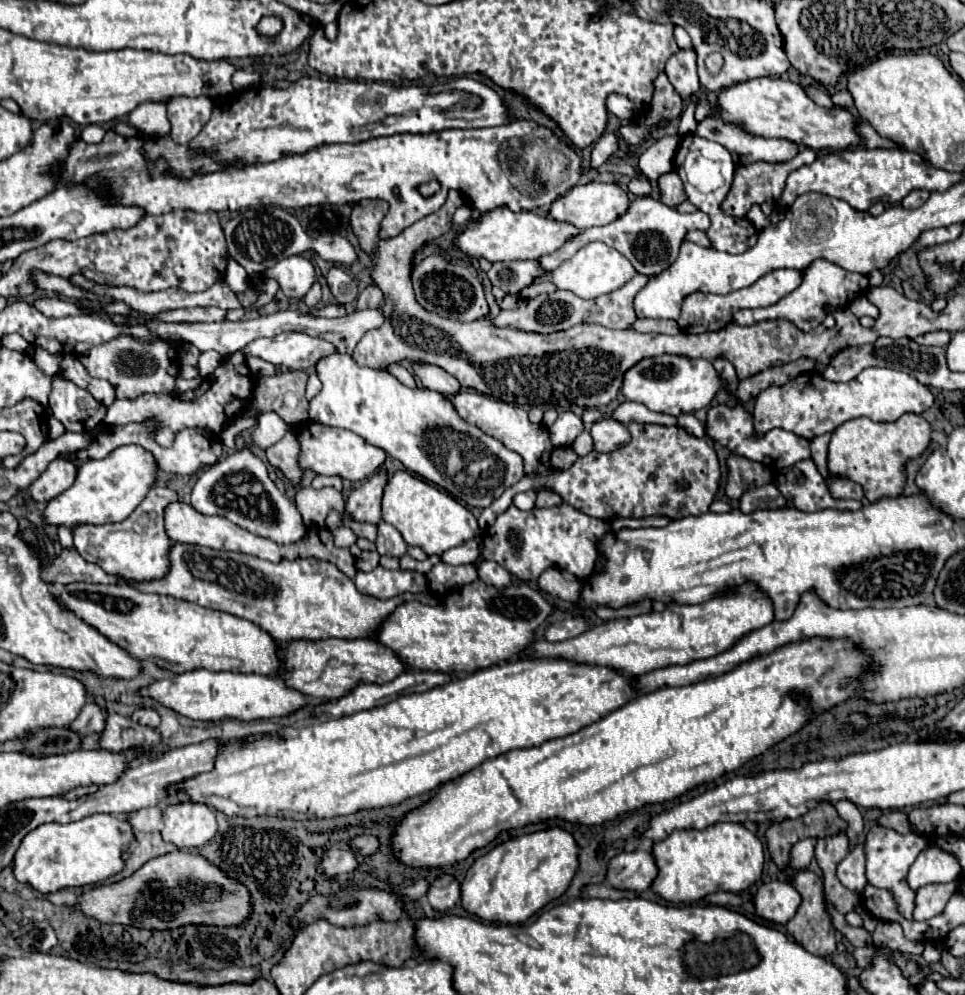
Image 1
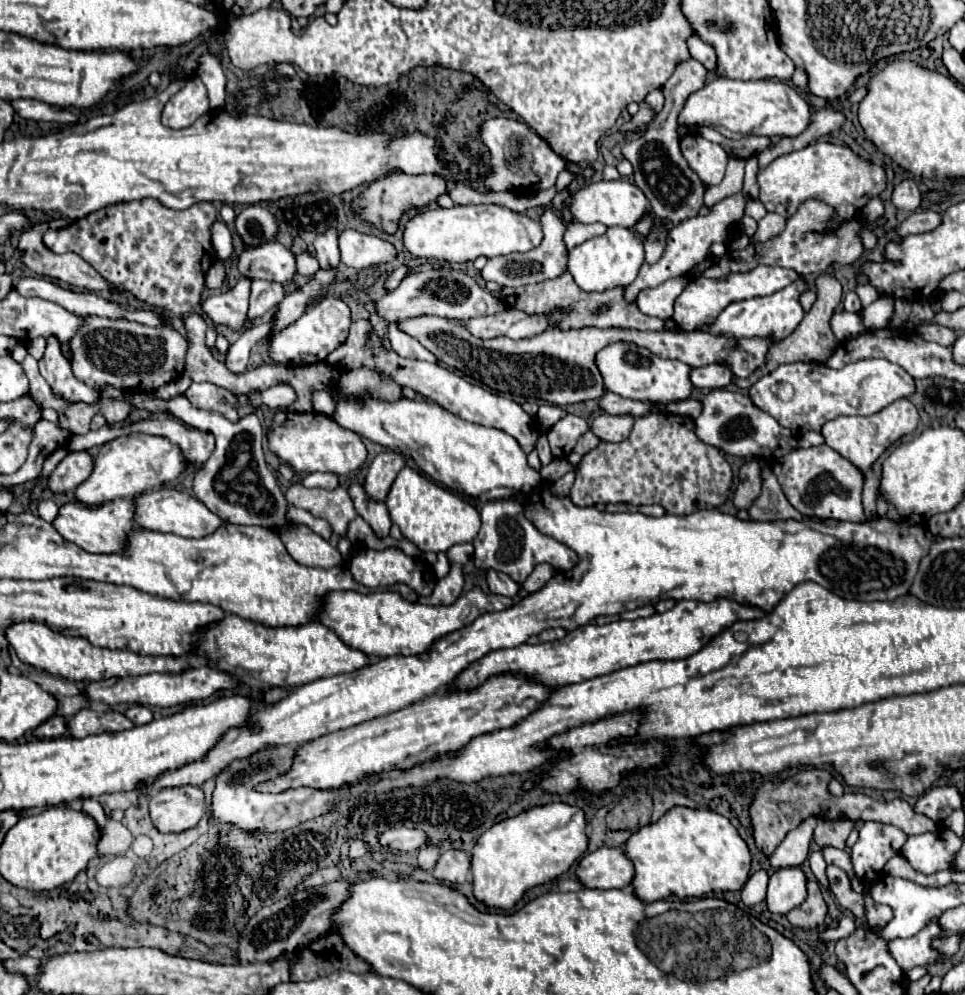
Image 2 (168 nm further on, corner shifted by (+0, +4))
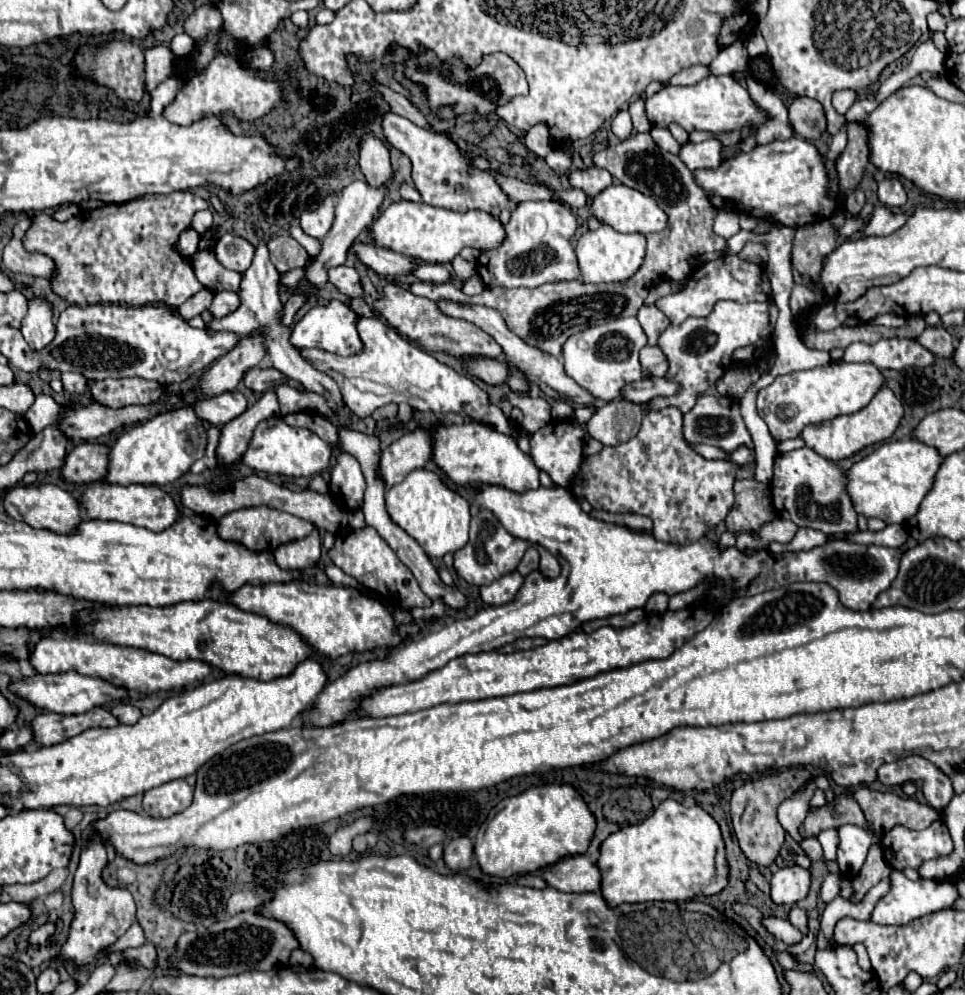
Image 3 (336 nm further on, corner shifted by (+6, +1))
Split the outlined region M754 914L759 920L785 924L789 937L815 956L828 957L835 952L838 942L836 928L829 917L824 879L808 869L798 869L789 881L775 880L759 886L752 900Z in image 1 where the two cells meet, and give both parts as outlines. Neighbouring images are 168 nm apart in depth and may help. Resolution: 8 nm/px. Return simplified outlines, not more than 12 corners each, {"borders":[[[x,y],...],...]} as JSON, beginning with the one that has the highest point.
{"borders":[[[798,869],[790,883],[801,896],[785,928],[815,956],[838,942],[829,917],[824,879]],[[790,881],[759,886],[750,901],[759,920],[787,925],[801,905]]]}

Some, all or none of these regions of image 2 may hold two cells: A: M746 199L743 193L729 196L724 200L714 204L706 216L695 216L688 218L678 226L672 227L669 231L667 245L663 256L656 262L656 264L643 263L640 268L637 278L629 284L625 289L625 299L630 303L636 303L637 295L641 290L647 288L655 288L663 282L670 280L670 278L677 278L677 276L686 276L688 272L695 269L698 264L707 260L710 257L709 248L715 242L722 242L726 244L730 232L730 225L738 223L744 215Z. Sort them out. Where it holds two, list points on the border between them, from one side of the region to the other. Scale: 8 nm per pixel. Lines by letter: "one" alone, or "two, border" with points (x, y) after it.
A: one

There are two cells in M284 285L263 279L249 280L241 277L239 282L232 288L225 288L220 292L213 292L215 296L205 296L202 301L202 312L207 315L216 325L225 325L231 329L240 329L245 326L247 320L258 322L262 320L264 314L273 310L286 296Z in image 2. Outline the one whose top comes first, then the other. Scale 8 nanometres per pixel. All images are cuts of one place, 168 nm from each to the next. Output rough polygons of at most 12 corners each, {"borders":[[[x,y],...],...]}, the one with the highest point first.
{"borders":[[[250,280],[205,296],[202,312],[216,325],[247,322]],[[251,280],[247,320],[258,322],[286,296],[280,282]]]}

